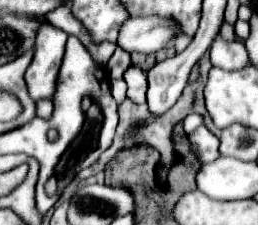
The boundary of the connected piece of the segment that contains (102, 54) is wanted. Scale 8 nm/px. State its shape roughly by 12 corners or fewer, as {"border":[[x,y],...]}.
{"border":[[81,32],[81,42],[99,66],[105,66],[115,44],[93,46],[89,36]]}

